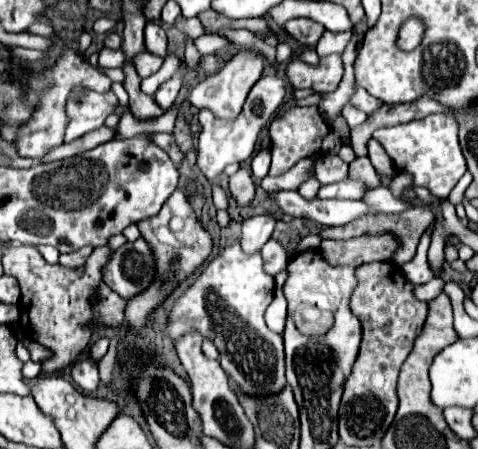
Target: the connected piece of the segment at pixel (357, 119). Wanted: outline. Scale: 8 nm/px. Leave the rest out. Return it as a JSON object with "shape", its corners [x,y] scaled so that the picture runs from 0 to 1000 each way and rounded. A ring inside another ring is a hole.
{"shape":[[[726,232],[726,236],[718,241],[718,258],[722,258],[722,267],[726,267],[726,276],[730,276],[734,285],[747,281],[747,276],[755,276],[755,267],[768,263],[768,254],[764,254],[759,245],[751,245],[751,241],[734,236],[734,232]]]}

